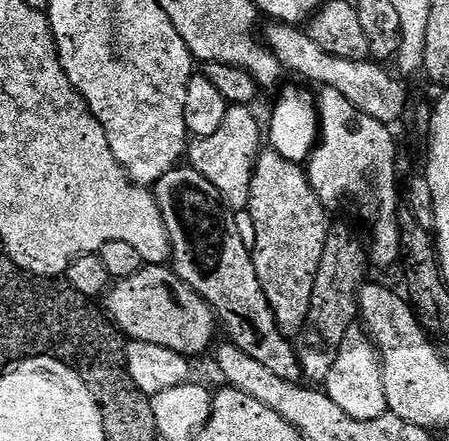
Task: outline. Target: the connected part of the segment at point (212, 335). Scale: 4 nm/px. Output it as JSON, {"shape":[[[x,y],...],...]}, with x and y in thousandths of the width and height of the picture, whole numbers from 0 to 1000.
{"shape":[[[372,601],[332,603],[310,612],[298,626],[269,630],[243,655],[236,669],[236,710],[249,723],[261,748],[276,760],[278,769],[298,776],[323,776],[325,780],[352,780],[361,789],[379,789],[388,798],[412,807],[428,803],[454,803],[474,791],[483,773],[486,723],[472,696],[432,653],[423,653],[401,628],[392,624],[390,610]]]}

